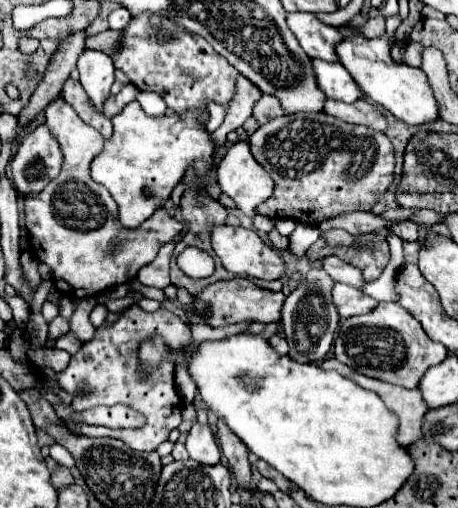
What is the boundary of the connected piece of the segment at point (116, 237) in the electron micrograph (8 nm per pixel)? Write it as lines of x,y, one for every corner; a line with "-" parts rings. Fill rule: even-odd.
57,98
53,104
49,104
49,108
45,110
45,118
47,118
45,124
47,124
49,132
55,136
55,140
61,146
63,166
61,166
61,174
53,182
49,182
43,192
25,200
25,222
27,222
31,252
37,256
37,260
45,262
51,268
53,284
55,284
55,288
59,288
59,292
63,296
67,296
67,298
97,296
103,290
109,290
113,286
133,280
145,264
155,260
159,248
165,242
171,242
177,234
181,234
183,224
179,220
175,220
175,216
171,216
165,208
157,208
153,212
153,216
149,220
145,220
141,226
125,228
117,218
117,204
113,202
111,194
107,192
105,186
93,182
93,178
89,174
89,166
91,166
93,158
99,156
103,150
103,142
105,142
103,136
93,126
85,124
77,116
77,112
73,112
73,108
69,108
69,104
65,104
65,100
61,100
61,98

